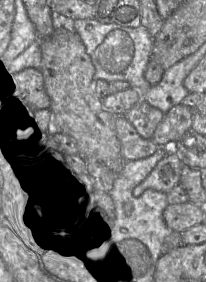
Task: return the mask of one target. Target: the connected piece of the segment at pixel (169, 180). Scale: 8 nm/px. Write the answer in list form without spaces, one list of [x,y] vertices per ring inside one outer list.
[[[173,150],[162,158],[150,174],[133,190],[134,196],[141,195],[147,189],[168,193],[179,185],[183,162]]]

